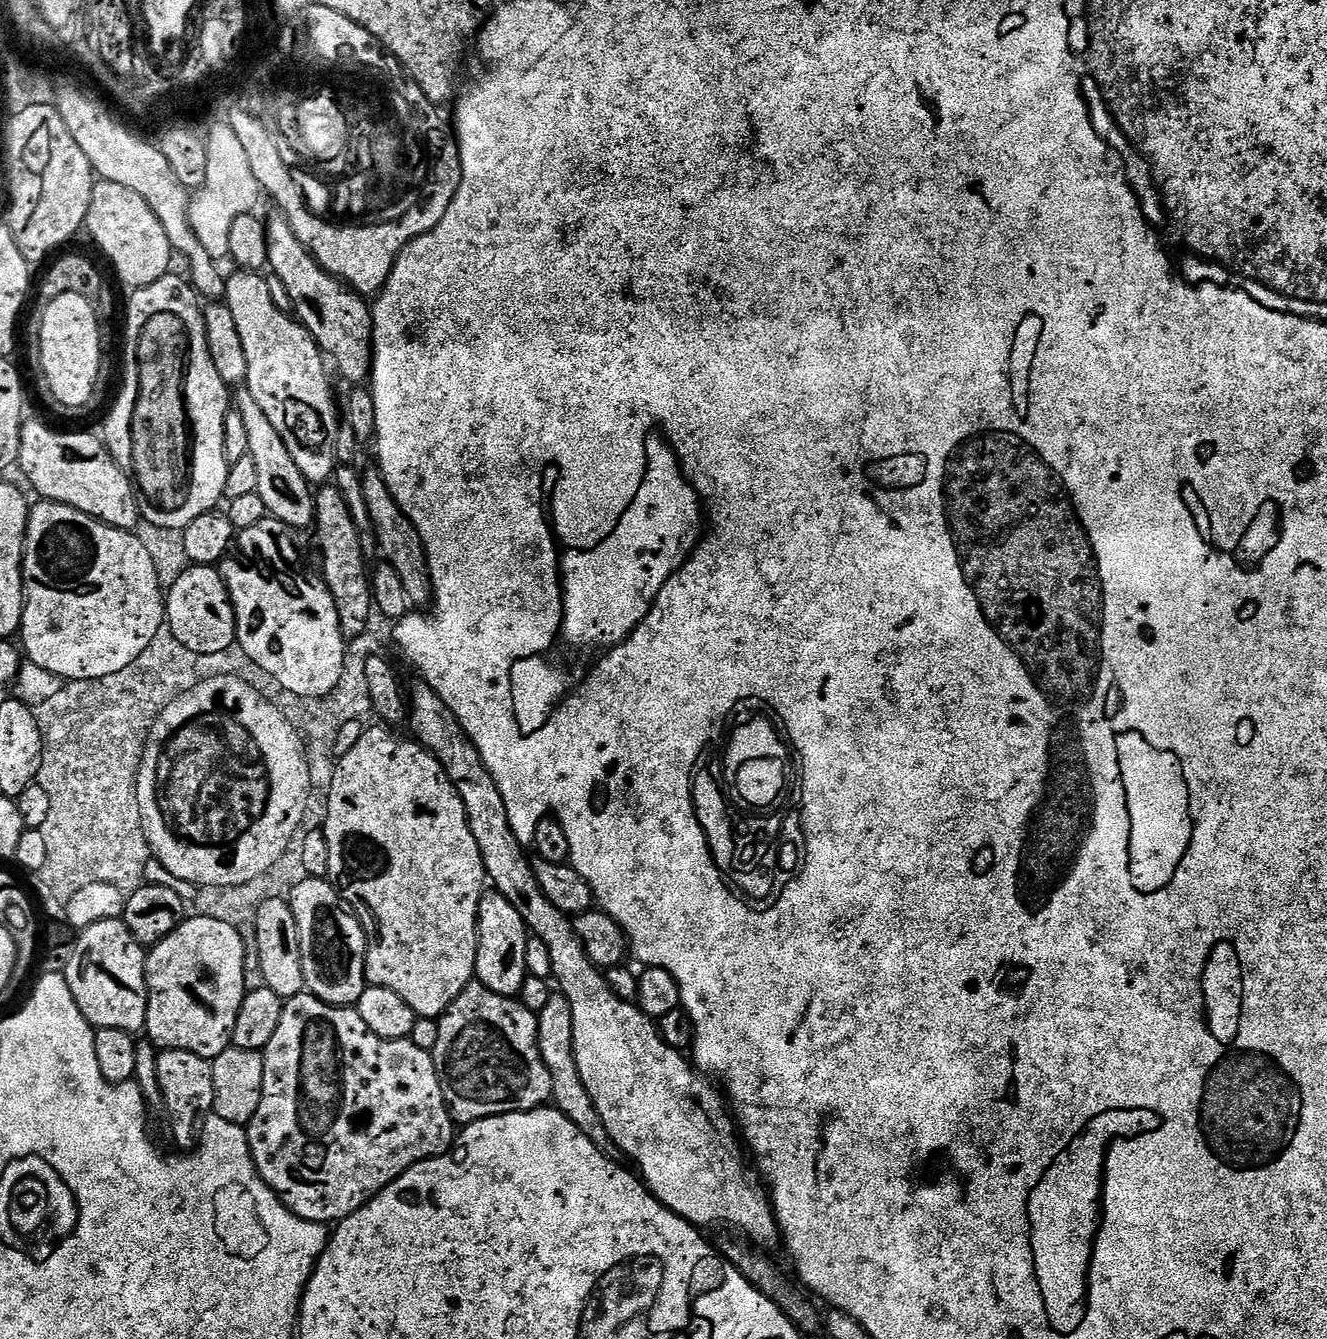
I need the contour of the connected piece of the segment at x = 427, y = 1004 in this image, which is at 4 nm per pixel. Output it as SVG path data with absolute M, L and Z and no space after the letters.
M365 727L352 749L339 757L340 765L337 766L336 773L330 776L330 787L326 793L327 812L322 829L324 837L328 839L330 852L328 876L344 897L344 903L351 906L363 921L364 932L368 936L368 960L364 964L365 981L373 988L394 990L398 998L406 1001L406 1006L416 1011L417 1017L439 1018L450 1007L452 1000L458 998L458 994L462 994L468 984L473 983L476 974L476 918L480 897L486 890L484 863L478 850L478 842L474 842L474 834L470 834L464 803L456 793L455 786L448 780L442 765L432 757L432 753L416 743L415 739L396 740L394 733L387 732L392 730L384 728Z

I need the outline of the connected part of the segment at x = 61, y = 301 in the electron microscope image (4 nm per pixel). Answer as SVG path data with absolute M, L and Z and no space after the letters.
M62 294L58 298L47 301L43 305L44 313L40 316L40 368L44 371L44 380L48 383L48 388L52 391L52 396L64 408L80 408L96 392L96 379L100 376L100 328L101 321L97 320L96 312L92 309L92 304L82 294Z

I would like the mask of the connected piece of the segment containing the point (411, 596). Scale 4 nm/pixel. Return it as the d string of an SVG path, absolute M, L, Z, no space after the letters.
M379 467L363 469L361 486L366 500L366 510L376 535L376 547L382 560L394 568L401 579L407 603L412 606L426 606L431 603L432 580L428 577L428 556L424 553L424 543L410 518L398 506L394 494L386 486Z

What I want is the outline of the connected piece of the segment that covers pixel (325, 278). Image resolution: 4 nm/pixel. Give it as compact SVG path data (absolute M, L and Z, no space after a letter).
M283 215L266 224L268 236L267 267L280 279L288 300L292 303L291 311L316 339L321 353L329 361L336 363L336 368L352 386L360 386L372 374L372 310L369 301L359 292L353 292L343 280L330 275L308 252L294 234L292 227Z

